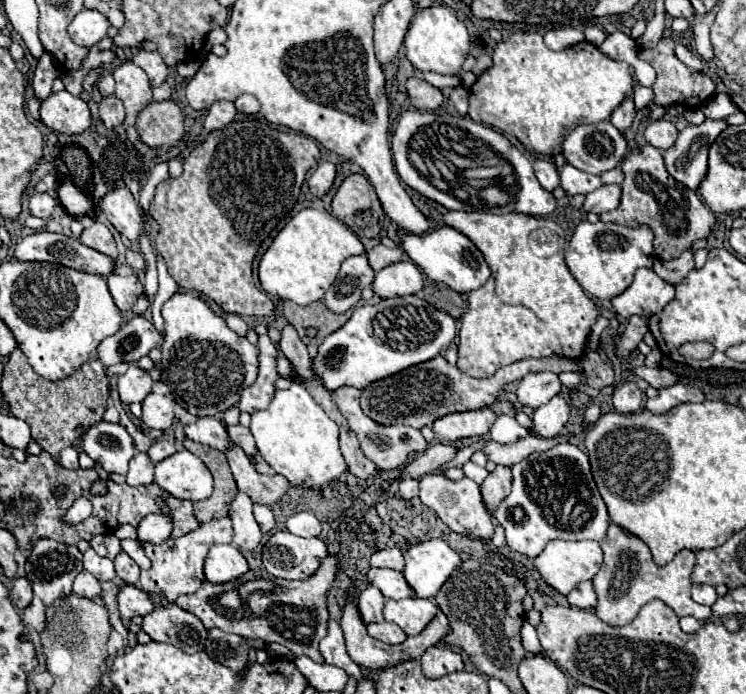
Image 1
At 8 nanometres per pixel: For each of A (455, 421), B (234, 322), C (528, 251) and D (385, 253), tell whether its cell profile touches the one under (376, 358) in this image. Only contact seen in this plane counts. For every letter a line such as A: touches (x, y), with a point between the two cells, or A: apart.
A: apart
B: apart
C: touches (457, 330)
D: apart

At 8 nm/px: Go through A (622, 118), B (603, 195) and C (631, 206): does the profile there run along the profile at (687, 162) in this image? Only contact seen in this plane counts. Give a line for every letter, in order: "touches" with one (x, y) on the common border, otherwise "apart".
A: apart
B: apart
C: touches (674, 177)

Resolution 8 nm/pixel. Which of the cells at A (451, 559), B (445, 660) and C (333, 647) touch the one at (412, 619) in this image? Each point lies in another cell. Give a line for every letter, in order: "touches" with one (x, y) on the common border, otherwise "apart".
A: touches (422, 598)
B: apart
C: apart

